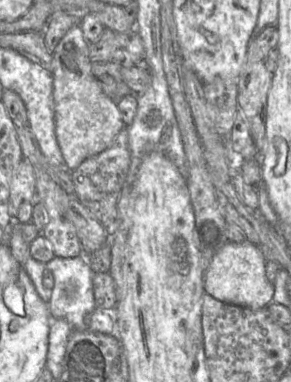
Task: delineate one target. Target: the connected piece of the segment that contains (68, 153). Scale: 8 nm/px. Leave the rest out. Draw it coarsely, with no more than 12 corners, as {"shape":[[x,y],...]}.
{"shape":[[81,25],[52,53],[55,133],[76,169],[125,127]]}

